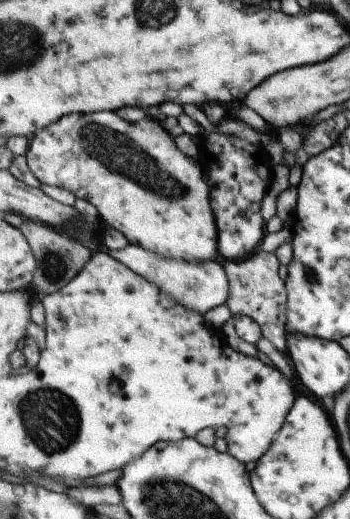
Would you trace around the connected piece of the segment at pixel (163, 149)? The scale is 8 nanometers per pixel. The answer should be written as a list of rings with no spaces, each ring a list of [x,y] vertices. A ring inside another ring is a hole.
[[[116,112],[68,114],[29,139],[26,156],[29,169],[40,183],[55,187],[58,184],[76,198],[96,206],[97,211],[100,210],[100,219],[109,227],[126,234],[130,244],[146,246],[146,250],[152,250],[153,254],[178,261],[186,260],[188,263],[223,259],[204,162],[196,162],[184,154],[176,138],[172,138],[156,120],[130,124]]]

